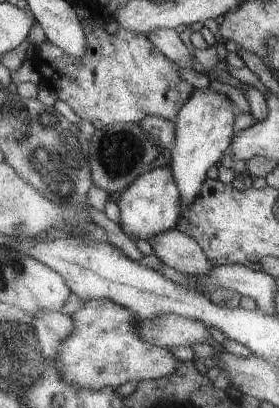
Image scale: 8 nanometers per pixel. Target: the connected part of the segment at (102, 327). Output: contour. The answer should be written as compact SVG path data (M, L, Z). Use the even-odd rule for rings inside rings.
M87 301L71 314L75 329L73 335L57 349L57 369L69 385L99 391L103 387L121 387L130 381L155 381L175 373L179 361L169 349L152 345L139 337L142 318L131 309L113 301Z

